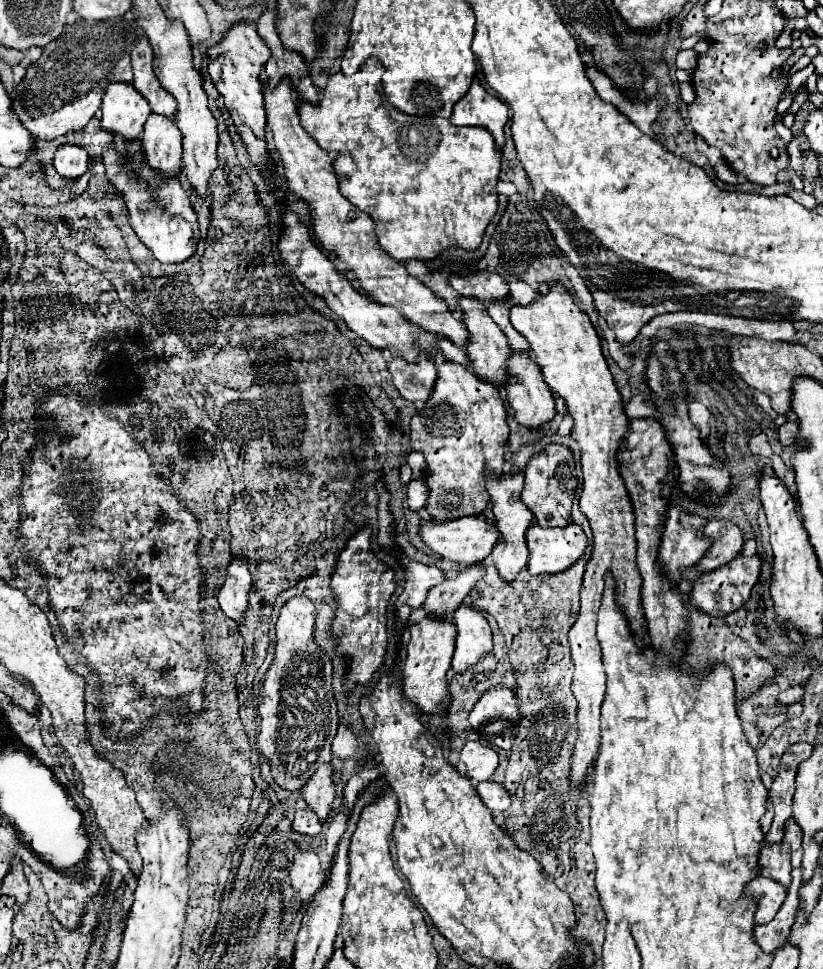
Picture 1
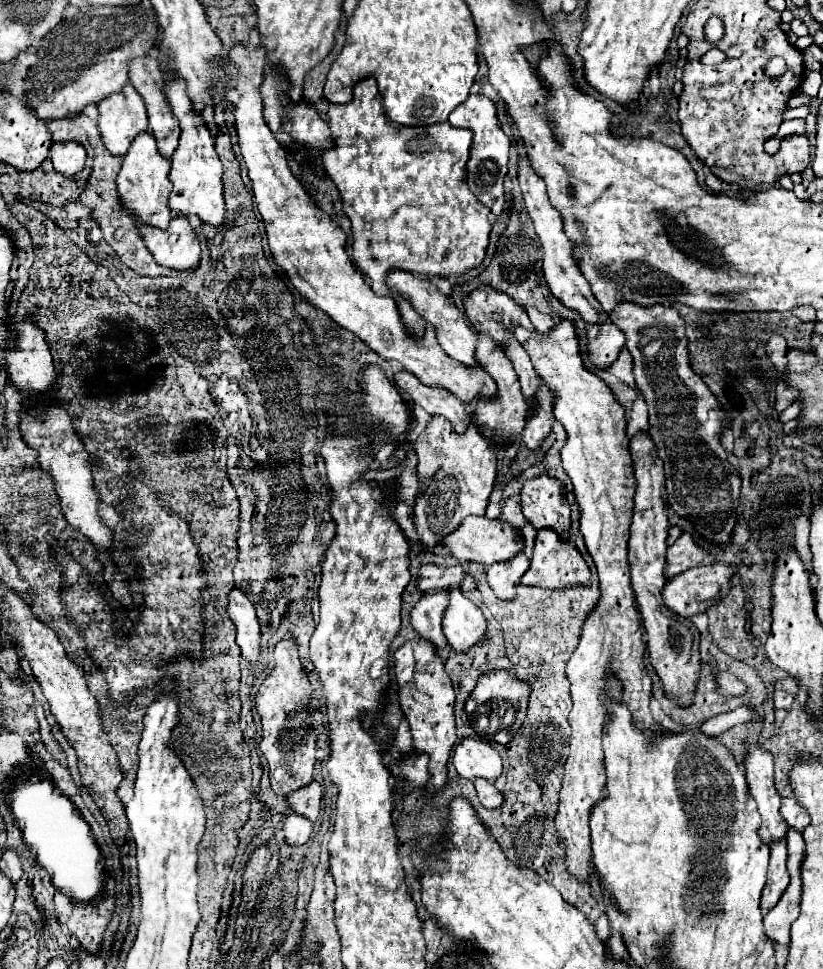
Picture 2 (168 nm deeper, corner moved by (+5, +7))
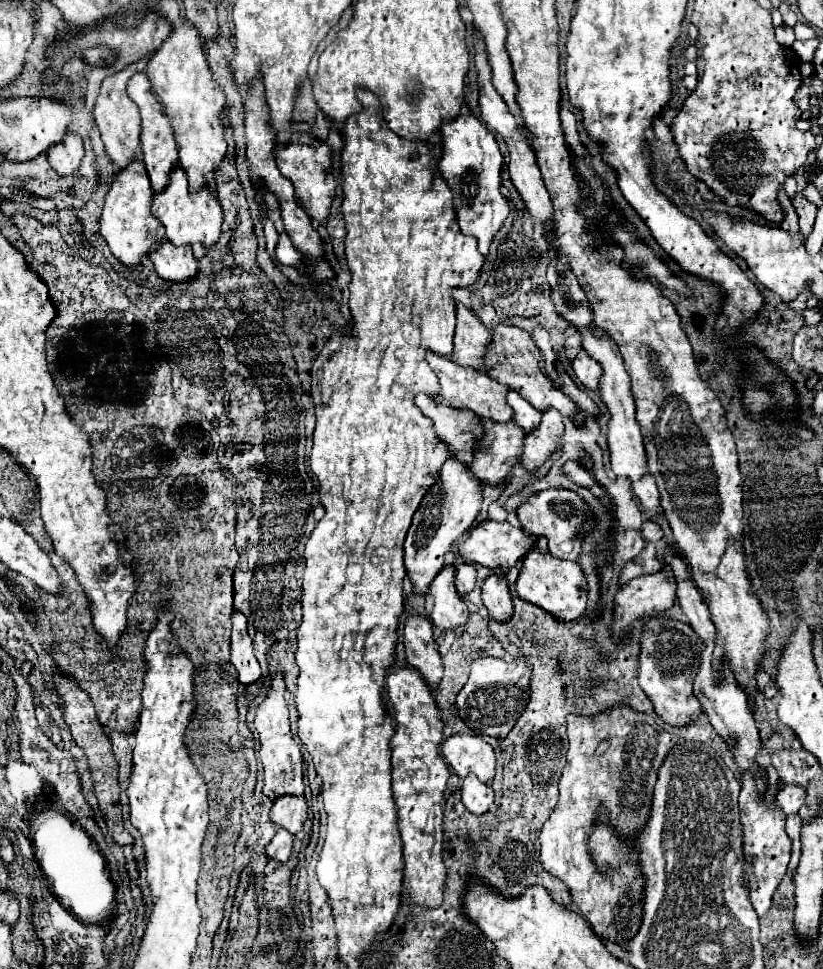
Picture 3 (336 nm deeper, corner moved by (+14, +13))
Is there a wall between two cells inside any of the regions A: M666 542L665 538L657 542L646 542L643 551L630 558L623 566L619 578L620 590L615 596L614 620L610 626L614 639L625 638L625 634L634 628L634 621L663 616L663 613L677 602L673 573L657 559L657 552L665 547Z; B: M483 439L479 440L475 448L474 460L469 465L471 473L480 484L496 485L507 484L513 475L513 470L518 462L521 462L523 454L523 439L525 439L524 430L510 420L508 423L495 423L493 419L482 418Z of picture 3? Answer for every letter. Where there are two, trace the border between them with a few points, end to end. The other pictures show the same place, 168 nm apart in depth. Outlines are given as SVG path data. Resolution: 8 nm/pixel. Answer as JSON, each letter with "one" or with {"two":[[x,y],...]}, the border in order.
{"A":{"two":[[664,568],[662,567],[656,572],[635,576],[621,584]]},"B":"one"}

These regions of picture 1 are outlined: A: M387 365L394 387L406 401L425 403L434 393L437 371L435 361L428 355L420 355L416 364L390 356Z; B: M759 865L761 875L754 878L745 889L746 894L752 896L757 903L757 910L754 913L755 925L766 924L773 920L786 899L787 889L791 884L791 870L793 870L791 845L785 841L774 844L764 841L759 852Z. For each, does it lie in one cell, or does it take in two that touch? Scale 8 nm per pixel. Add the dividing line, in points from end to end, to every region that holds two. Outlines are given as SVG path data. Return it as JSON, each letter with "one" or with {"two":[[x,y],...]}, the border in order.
{"A":"one","B":{"two":[[761,875],[775,879],[786,889]]}}

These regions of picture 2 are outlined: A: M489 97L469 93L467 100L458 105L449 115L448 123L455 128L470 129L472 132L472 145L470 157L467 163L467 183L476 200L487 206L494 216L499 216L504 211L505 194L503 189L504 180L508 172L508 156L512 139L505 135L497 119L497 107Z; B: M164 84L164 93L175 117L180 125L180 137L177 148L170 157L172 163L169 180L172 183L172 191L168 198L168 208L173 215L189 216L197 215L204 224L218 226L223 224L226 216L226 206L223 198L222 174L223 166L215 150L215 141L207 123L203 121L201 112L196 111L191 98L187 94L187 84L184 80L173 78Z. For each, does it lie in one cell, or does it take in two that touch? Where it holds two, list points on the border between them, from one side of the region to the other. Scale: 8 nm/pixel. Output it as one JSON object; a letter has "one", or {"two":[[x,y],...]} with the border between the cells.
{"A":"one","B":"one"}

